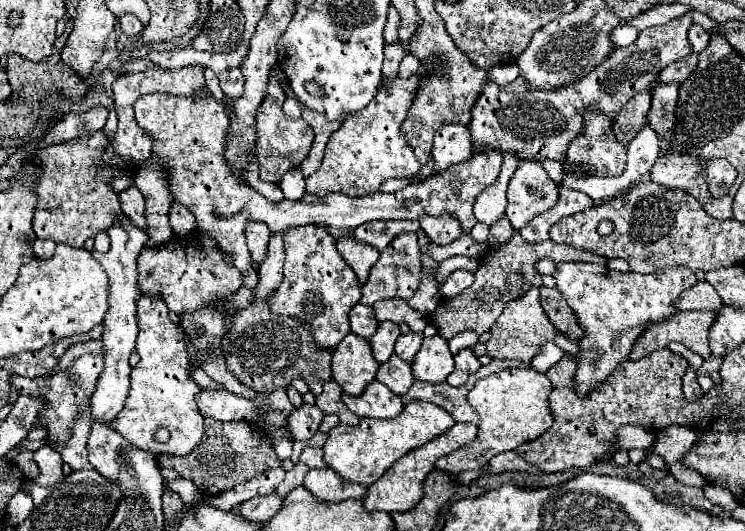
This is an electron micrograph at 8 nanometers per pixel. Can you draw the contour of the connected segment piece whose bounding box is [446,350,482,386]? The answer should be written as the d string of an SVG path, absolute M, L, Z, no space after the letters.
M460 350L460 352L454 356L454 360L456 360L456 368L454 368L454 372L446 378L446 382L448 382L450 386L462 386L462 384L468 380L468 376L474 374L474 372L482 366L480 360L474 356L472 350Z

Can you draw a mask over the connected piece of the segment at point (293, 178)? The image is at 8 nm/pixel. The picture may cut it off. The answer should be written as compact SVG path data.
M300 170L288 172L288 176L280 180L280 188L288 200L298 200L300 196L304 196L304 176L300 174Z

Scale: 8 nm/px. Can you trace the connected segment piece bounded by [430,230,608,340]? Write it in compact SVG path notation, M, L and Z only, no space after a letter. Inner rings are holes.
M514 230L512 238L506 244L488 248L484 252L484 256L480 258L480 266L474 272L474 284L470 288L466 288L462 294L458 294L454 300L444 300L442 306L436 306L434 314L430 314L430 320L434 320L438 334L444 336L446 340L450 340L452 336L456 336L458 332L468 330L468 328L478 334L490 330L490 326L500 316L506 302L524 296L534 286L538 286L538 288L542 286L542 274L536 270L536 262L542 258L548 258L556 264L560 264L560 262L592 262L592 264L604 266L608 262L608 258L604 258L604 256L596 256L588 250L572 248L568 244L558 244L552 240L546 240L540 244L528 244L522 240L520 232Z

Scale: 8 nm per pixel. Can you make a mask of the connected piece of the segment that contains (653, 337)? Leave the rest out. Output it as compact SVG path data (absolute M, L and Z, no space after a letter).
M688 310L688 312L678 312L666 322L652 324L646 328L644 336L640 336L632 348L630 358L640 360L654 350L668 348L670 342L680 342L688 350L700 354L704 360L712 356L708 348L708 332L716 320L718 312L714 310Z

